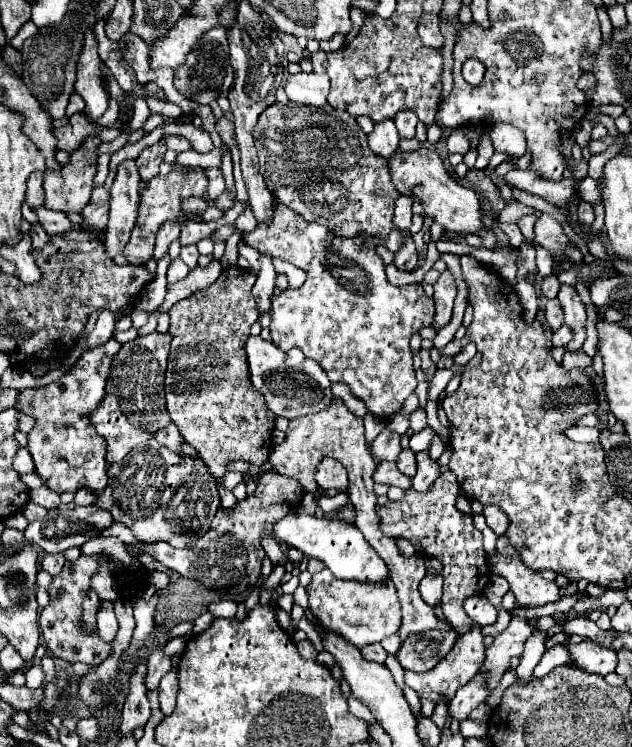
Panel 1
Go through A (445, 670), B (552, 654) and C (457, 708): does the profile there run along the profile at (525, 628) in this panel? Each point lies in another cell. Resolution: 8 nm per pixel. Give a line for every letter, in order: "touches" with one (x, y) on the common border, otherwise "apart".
A: touches (484, 658)
B: apart
C: touches (486, 681)

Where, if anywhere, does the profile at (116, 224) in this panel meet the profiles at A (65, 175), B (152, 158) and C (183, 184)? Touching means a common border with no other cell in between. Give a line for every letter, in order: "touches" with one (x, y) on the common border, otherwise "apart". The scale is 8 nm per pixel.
A: apart
B: touches (138, 171)
C: touches (135, 219)

